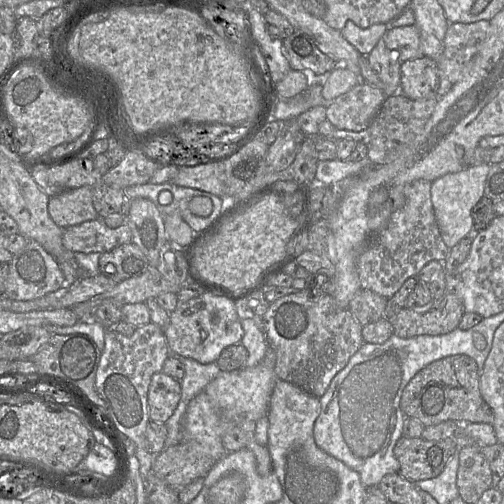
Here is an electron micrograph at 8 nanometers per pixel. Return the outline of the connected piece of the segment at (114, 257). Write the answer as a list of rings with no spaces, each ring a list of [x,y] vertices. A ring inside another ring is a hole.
[[[125,243],[109,252],[100,254],[99,271],[102,275],[120,283],[137,277],[149,268],[143,252],[134,243]]]

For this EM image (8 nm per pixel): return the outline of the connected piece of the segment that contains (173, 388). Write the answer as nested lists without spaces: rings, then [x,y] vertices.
[[[163,371],[155,373],[151,377],[147,397],[150,420],[165,423],[175,411],[180,396],[180,380]]]

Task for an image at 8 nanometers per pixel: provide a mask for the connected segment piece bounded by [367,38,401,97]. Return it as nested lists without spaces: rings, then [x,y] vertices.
[[[381,38],[377,45],[367,56],[368,61],[384,84],[386,96],[400,92],[401,88],[401,63],[398,54],[390,51]]]

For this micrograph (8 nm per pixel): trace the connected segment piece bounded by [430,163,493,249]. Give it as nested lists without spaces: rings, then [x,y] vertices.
[[[493,164],[473,165],[463,171],[447,174],[431,183],[431,201],[435,218],[442,239],[449,249],[467,237],[473,228],[471,210],[484,196],[485,181],[491,165]]]

